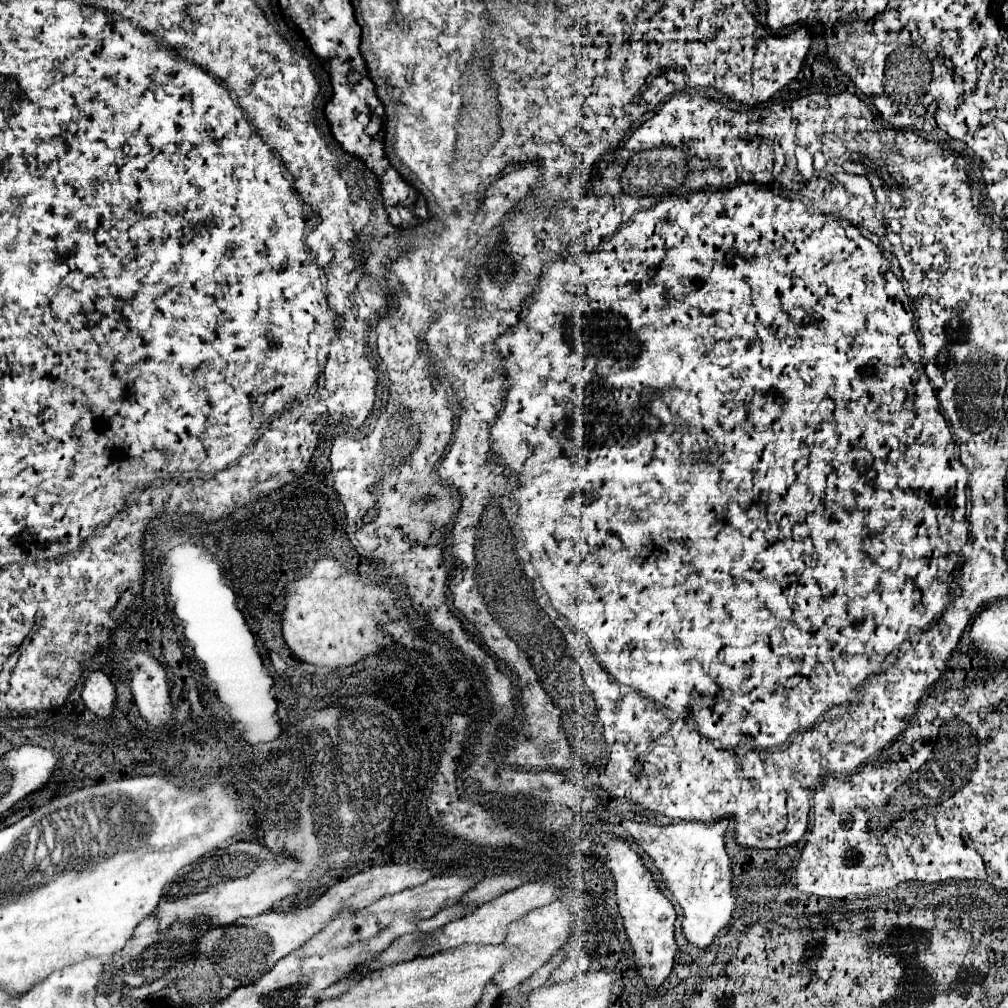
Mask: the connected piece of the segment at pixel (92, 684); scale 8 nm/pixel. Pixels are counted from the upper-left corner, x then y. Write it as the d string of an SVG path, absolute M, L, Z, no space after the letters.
M92 670L86 674L84 688L82 688L82 700L90 712L94 712L100 718L108 718L112 714L114 698L116 698L114 686L110 684L108 676L102 670Z

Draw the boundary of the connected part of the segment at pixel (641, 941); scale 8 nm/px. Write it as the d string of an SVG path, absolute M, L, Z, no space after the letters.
M606 836L604 846L606 846L606 866L610 868L616 880L620 916L624 918L624 928L634 948L634 962L640 968L640 976L646 980L648 988L656 990L664 982L664 978L668 978L674 964L674 954L676 954L674 904L658 888L658 880L642 864L642 858L628 846L628 840L618 836Z

